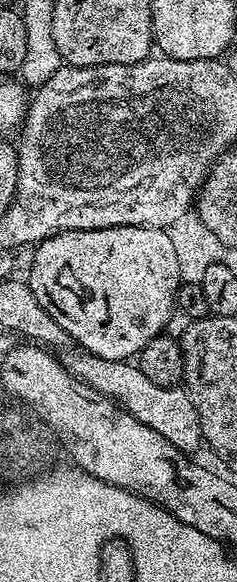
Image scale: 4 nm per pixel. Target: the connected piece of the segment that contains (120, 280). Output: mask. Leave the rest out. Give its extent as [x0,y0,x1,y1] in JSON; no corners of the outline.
[29,226,181,361]

